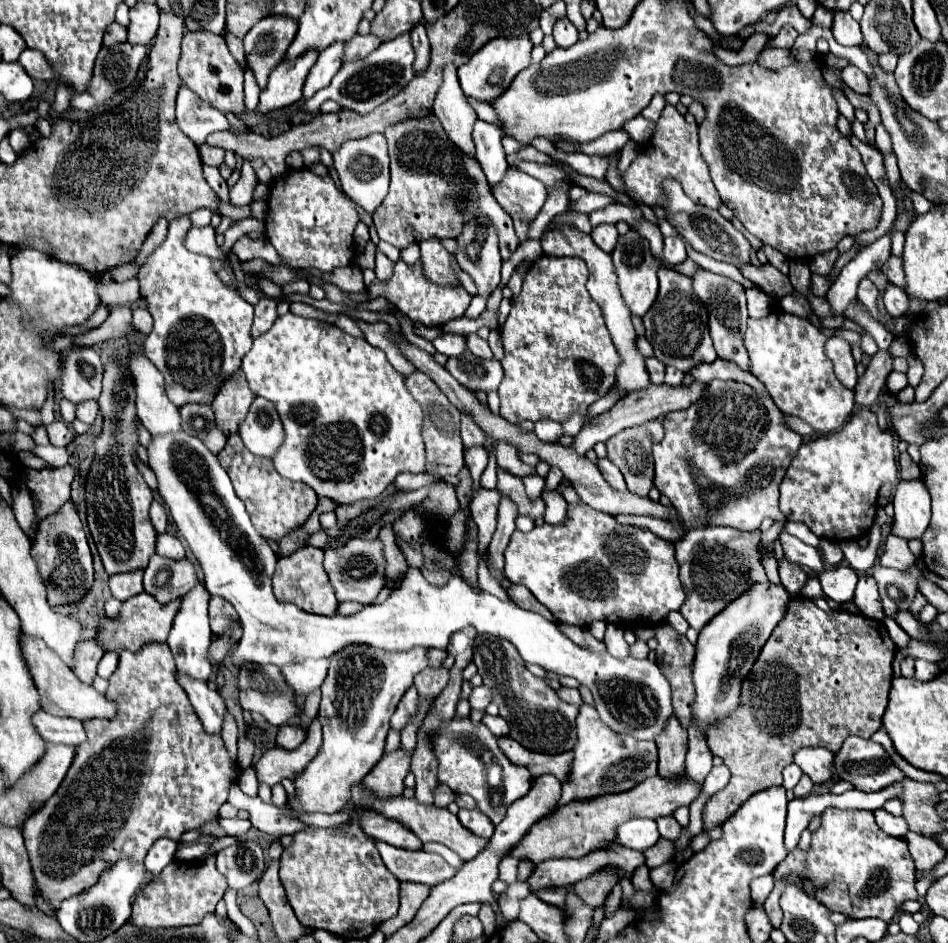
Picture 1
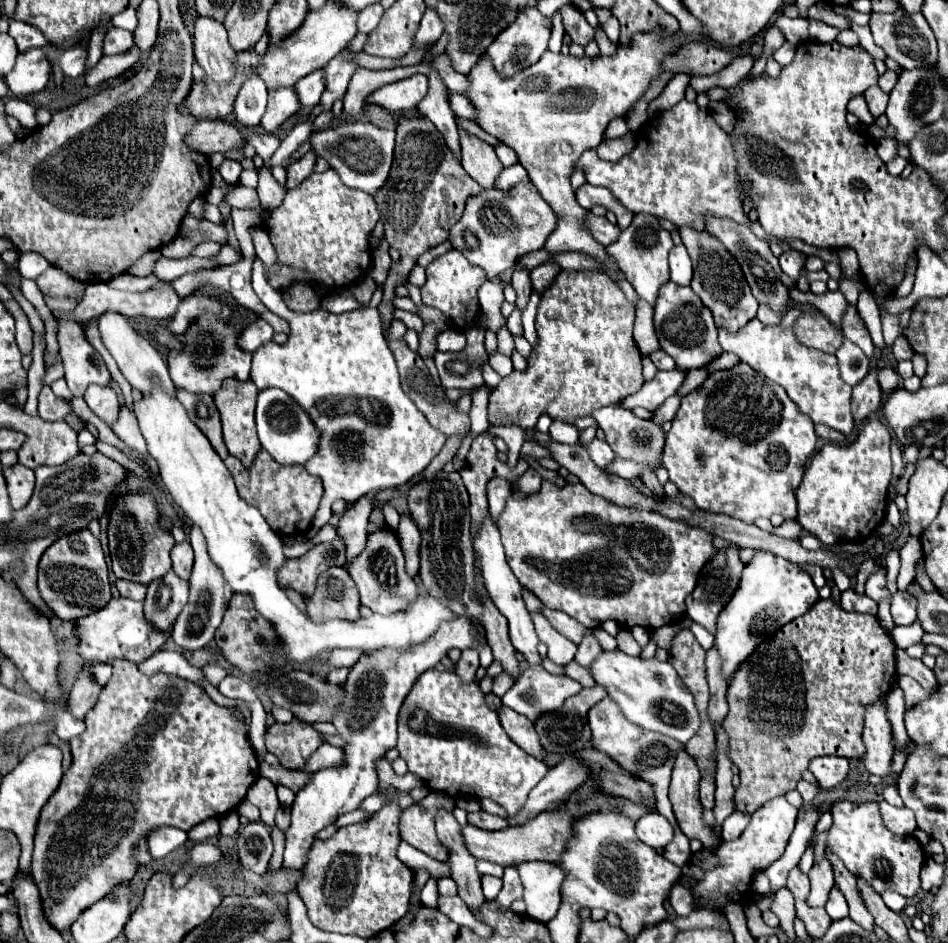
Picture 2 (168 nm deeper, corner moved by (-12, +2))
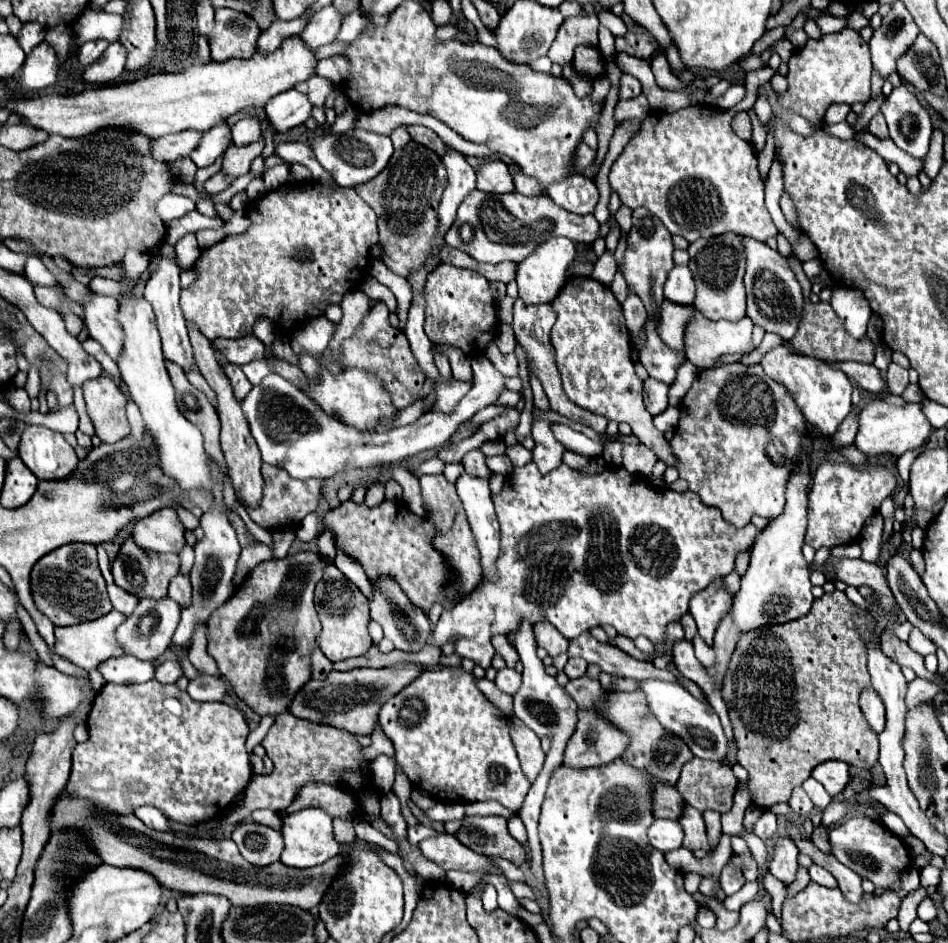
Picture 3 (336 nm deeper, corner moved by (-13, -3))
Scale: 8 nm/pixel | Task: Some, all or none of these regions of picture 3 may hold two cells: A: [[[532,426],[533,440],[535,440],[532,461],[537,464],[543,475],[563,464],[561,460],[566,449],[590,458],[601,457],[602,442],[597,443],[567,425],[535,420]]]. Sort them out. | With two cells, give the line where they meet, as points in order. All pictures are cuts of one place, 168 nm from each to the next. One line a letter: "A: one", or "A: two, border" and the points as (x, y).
A: two, border (550, 423), (549, 427), (552, 434), (565, 449)

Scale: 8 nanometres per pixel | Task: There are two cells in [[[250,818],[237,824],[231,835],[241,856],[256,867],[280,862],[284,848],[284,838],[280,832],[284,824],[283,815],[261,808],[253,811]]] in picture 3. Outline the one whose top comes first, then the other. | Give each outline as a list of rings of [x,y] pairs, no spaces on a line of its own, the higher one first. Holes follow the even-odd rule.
[[[261,808],[251,813],[251,819],[266,827],[280,831],[283,828],[283,815],[270,809]]]
[[[244,821],[236,825],[231,839],[237,844],[248,863],[256,867],[266,867],[280,862],[284,848],[284,838],[280,831],[261,825],[256,821]]]

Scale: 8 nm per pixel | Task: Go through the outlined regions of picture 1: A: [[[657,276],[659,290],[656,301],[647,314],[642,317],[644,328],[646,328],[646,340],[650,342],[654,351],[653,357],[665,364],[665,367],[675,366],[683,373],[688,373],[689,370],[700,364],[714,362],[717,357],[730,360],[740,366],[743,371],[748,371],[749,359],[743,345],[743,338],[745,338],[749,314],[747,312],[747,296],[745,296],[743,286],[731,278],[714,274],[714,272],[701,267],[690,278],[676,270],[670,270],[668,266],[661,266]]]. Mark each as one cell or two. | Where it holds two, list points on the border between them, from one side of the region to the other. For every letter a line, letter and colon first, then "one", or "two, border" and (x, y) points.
A: two, border (691, 278), (693, 292), (701, 300), (707, 313), (709, 336), (717, 356)

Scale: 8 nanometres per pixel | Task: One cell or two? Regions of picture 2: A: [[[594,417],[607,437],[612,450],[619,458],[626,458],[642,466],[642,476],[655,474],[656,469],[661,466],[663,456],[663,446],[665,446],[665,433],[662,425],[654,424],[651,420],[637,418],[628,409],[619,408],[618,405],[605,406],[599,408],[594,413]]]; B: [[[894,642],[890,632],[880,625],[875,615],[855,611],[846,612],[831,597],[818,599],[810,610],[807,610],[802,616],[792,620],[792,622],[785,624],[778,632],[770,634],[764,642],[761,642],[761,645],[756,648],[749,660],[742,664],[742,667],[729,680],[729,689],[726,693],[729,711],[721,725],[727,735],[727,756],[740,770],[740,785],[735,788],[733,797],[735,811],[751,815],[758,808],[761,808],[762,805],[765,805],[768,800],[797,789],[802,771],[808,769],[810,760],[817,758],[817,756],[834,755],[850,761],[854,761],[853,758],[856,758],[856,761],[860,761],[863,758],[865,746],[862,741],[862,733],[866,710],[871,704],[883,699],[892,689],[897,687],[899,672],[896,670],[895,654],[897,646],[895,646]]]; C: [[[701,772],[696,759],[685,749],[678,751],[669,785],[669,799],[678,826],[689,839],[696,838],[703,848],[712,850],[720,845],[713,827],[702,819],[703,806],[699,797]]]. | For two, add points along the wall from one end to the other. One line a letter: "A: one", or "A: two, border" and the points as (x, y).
A: one
B: one
C: one

